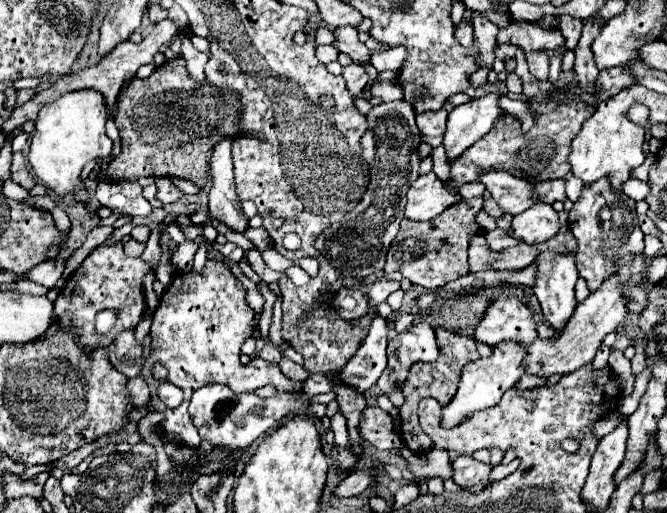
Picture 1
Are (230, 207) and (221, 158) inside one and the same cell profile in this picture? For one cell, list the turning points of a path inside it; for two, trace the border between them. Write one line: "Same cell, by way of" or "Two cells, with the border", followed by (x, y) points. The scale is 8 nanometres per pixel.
Same cell, by way of (221, 197)

